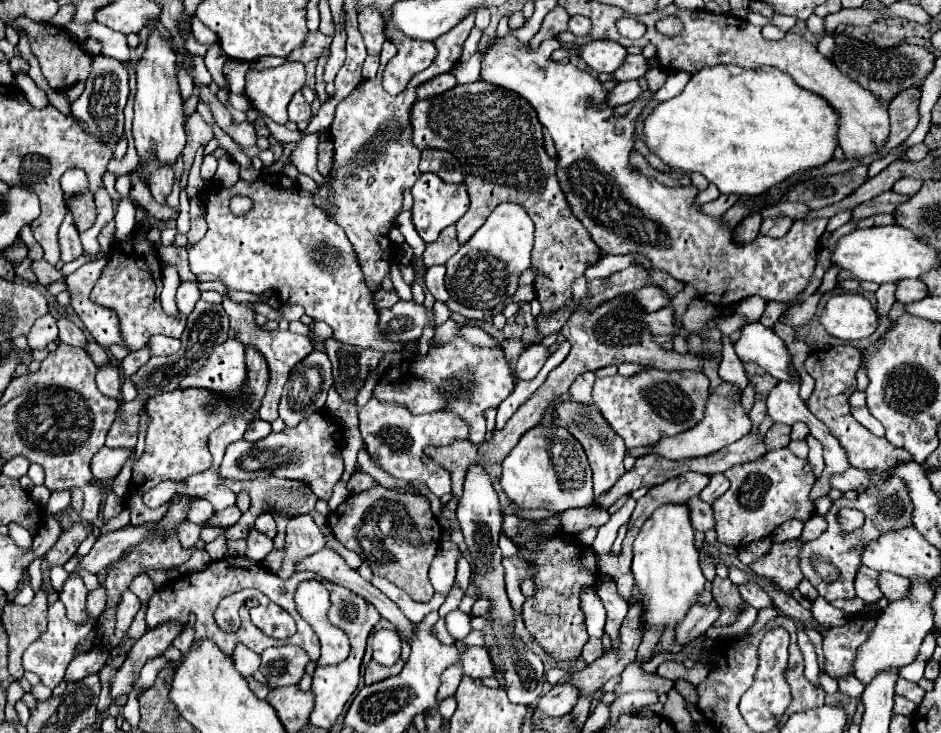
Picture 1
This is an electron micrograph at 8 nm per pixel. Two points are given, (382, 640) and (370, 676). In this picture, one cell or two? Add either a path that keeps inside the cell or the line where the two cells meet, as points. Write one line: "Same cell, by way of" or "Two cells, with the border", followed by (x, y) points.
Two cells, with the border (373, 659), (376, 662), (378, 662), (378, 664), (387, 667), (393, 666), (400, 659)

